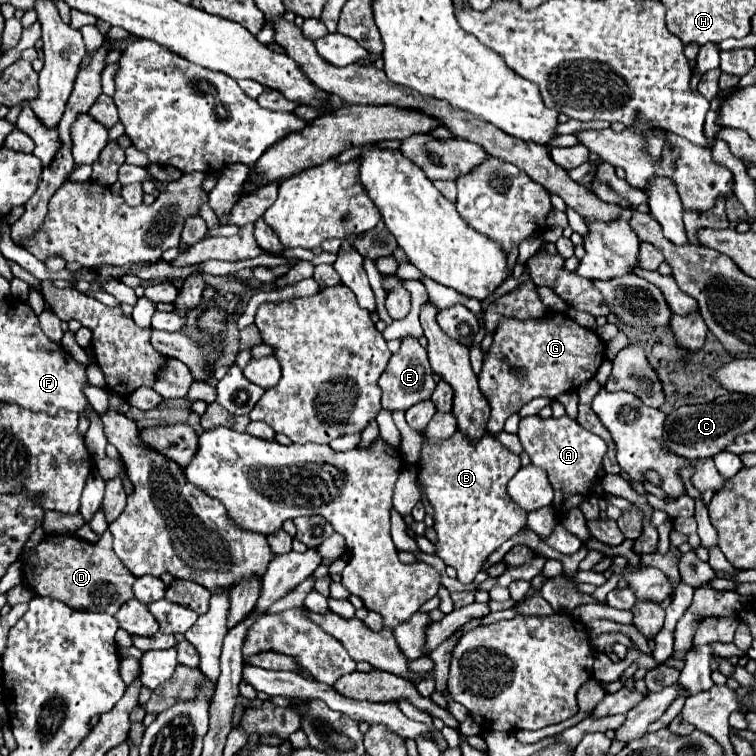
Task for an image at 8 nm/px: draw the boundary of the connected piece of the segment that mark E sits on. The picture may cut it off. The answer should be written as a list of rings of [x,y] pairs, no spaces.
[[[402,338],[400,350],[392,354],[378,384],[382,388],[382,408],[386,410],[408,410],[410,406],[428,400],[436,388],[436,382],[432,378],[432,368],[426,356],[426,348],[422,348],[414,338]]]

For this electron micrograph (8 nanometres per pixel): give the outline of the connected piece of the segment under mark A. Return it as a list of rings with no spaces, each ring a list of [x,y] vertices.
[[[534,414],[520,418],[518,438],[532,464],[548,472],[550,484],[554,488],[552,508],[556,512],[568,512],[572,508],[578,508],[590,496],[592,484],[598,480],[598,474],[602,470],[602,458],[608,448],[600,436],[582,428],[576,418],[540,418],[538,414]]]

